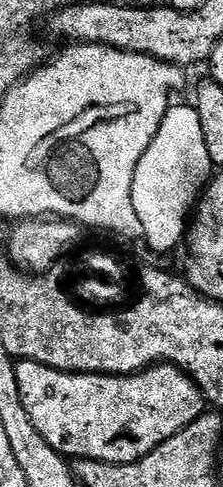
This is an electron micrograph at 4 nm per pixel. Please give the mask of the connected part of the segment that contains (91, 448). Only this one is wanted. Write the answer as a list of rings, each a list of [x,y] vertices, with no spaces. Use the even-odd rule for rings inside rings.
[[[22,359],[17,363],[17,381],[19,397],[23,397],[23,409],[27,409],[31,425],[39,429],[43,441],[47,441],[51,449],[73,461],[94,459],[100,463],[134,463],[191,425],[207,407],[207,400],[195,380],[172,365],[146,367],[135,375],[90,375],[84,371],[60,371],[39,361]]]

